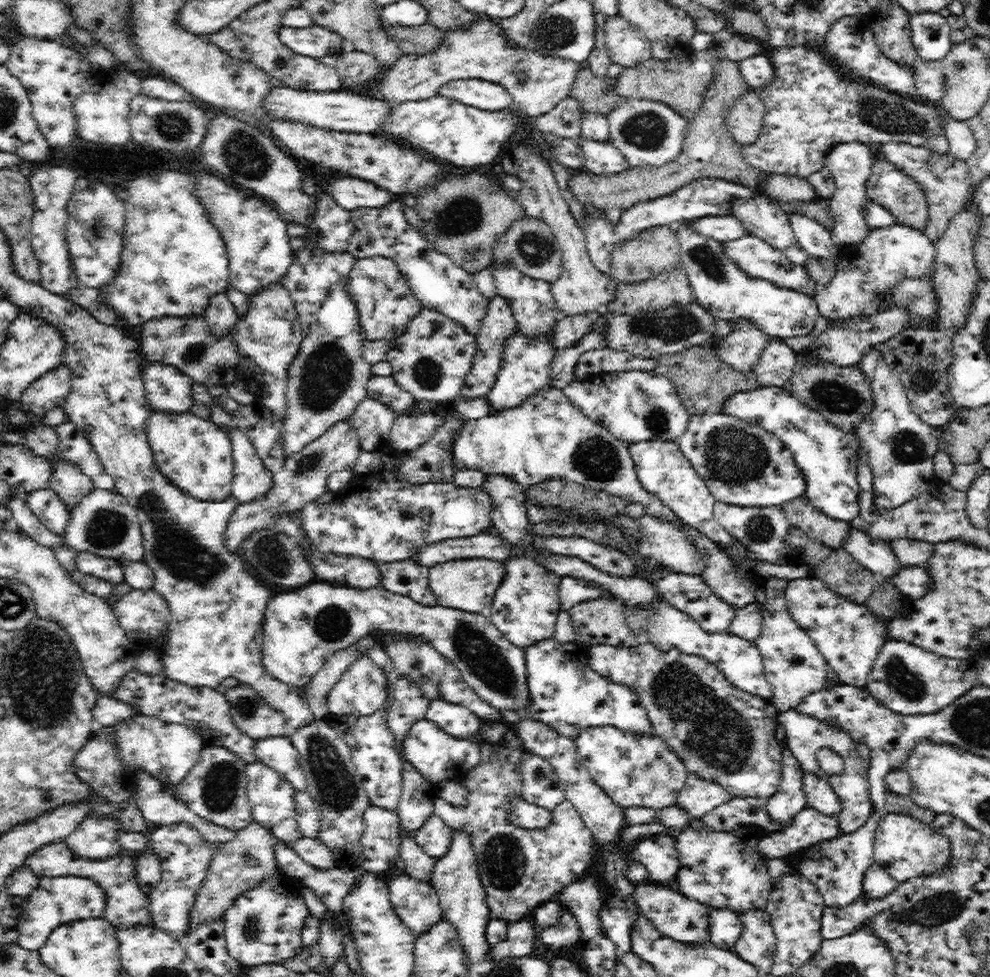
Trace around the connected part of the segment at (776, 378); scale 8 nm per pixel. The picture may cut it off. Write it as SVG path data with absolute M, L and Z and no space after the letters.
M771 337L753 369L760 387L783 385L793 376L797 353L782 338Z

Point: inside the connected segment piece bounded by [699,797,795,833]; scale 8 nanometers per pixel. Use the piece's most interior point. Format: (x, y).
(739, 811)

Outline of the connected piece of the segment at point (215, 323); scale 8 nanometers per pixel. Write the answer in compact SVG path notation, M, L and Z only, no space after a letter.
M218 293L210 298L204 312L204 319L208 323L209 331L217 337L223 337L232 332L232 328L239 321L234 305L226 293Z

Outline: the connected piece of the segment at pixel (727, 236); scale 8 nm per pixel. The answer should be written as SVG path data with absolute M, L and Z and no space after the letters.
M727 214L696 218L688 221L688 225L692 225L698 233L721 243L730 242L731 239L749 234L738 220L732 216L727 216Z

